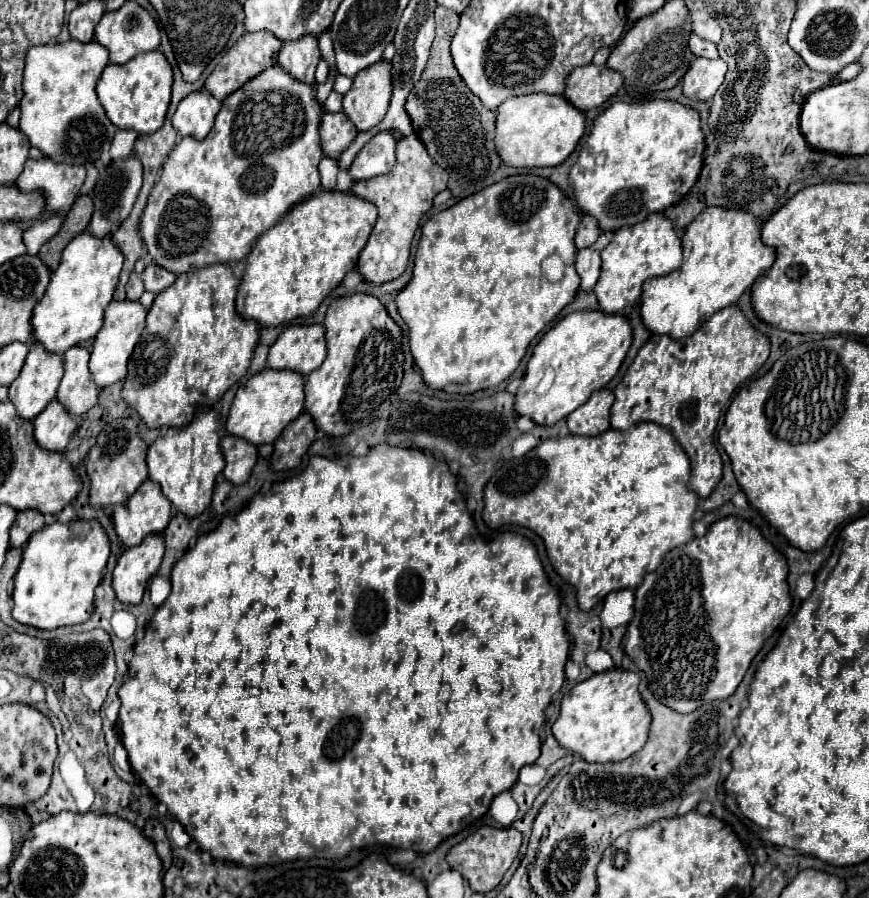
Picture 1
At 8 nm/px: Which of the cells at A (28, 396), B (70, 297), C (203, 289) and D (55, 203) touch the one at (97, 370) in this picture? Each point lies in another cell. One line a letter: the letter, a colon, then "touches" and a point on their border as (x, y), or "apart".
A: apart
B: touches (103, 318)
C: touches (135, 345)
D: apart

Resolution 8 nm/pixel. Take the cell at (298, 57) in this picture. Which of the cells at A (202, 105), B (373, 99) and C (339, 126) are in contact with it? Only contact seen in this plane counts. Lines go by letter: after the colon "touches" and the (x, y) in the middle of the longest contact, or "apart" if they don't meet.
A: apart
B: apart
C: apart

